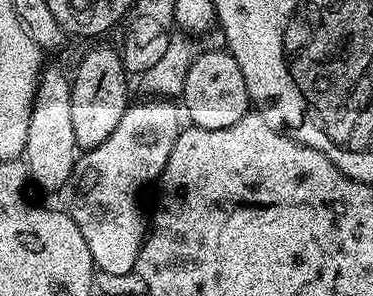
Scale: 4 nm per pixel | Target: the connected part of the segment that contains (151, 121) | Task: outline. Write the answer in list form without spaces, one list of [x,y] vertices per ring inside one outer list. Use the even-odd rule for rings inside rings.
[[[143,98],[140,104],[132,103],[117,130],[101,146],[86,149],[75,161],[65,189],[65,212],[77,222],[77,230],[85,237],[85,246],[89,246],[89,254],[100,272],[134,273],[149,232],[148,221],[143,221],[143,187],[158,181],[181,131],[180,109],[171,104],[174,103],[167,98]]]

